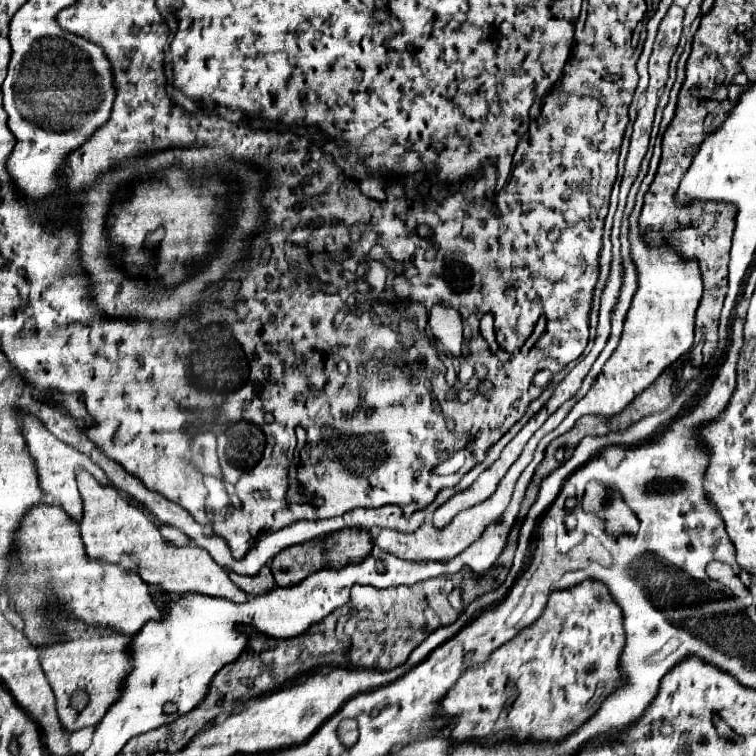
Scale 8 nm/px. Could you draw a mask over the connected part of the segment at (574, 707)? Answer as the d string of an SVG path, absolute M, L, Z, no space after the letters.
M583 582L549 596L543 614L493 656L477 666L469 666L443 700L441 716L453 726L453 740L503 740L507 736L525 740L561 740L581 726L619 684L619 654L625 644L621 610L609 590L599 582Z

